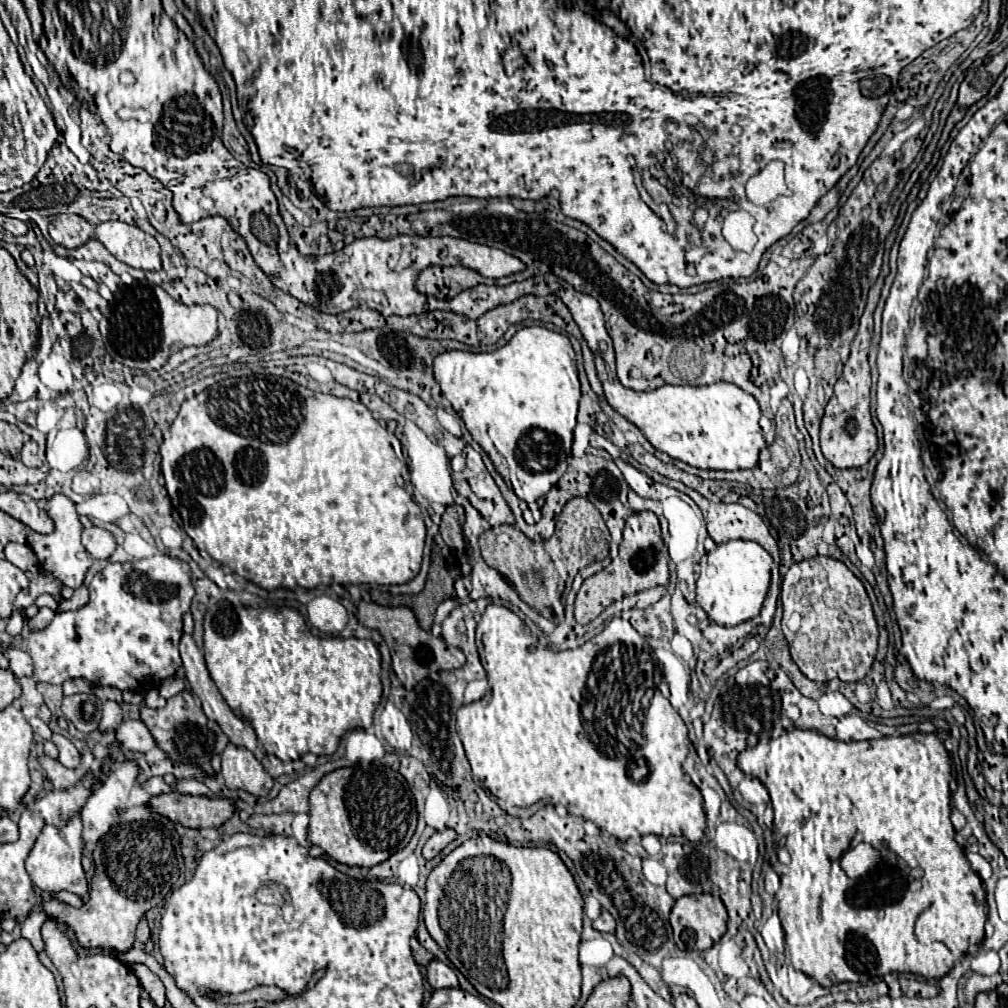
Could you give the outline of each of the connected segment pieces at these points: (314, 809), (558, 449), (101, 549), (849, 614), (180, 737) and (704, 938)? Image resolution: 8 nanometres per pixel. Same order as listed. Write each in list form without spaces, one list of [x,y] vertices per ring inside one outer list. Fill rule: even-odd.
[[[359,766],[353,768],[339,768],[335,772],[329,772],[321,778],[321,782],[311,790],[309,796],[309,842],[323,848],[323,852],[347,866],[359,866],[359,868],[373,868],[381,862],[385,862],[391,854],[405,848],[415,834],[417,828],[417,808],[415,800],[411,796],[411,790],[407,788],[405,778],[391,770],[389,766],[373,766],[369,770],[363,770]]]
[[[529,326],[521,328],[503,348],[473,354],[461,350],[449,350],[435,358],[433,362],[435,380],[441,386],[443,396],[451,402],[453,410],[465,422],[465,428],[473,436],[475,442],[487,452],[495,470],[507,482],[513,492],[525,500],[527,504],[537,502],[537,498],[545,496],[557,480],[563,476],[567,468],[567,460],[571,456],[573,428],[577,424],[577,412],[581,398],[580,381],[576,366],[576,354],[567,336],[547,330],[545,326]],[[533,430],[547,432],[549,440],[535,440]]]
[[[91,526],[83,530],[83,546],[93,558],[109,558],[117,544],[115,544],[115,538],[107,530]]]
[[[813,556],[801,562],[795,562],[781,584],[781,602],[783,602],[783,634],[789,642],[791,658],[799,670],[813,682],[829,682],[839,678],[843,682],[859,682],[869,672],[875,652],[877,652],[877,622],[873,616],[871,600],[865,592],[863,582],[841,562],[829,556]],[[791,614],[799,616],[799,628],[791,626]]]
[[[183,690],[181,694],[167,700],[163,708],[151,710],[147,706],[141,708],[141,720],[153,734],[157,746],[169,756],[173,762],[201,766],[207,758],[221,754],[227,746],[227,736],[221,732],[221,728],[215,722],[209,722],[203,716],[203,708],[199,702],[195,702],[195,696],[189,690]]]
[[[689,894],[675,902],[671,910],[671,928],[673,928],[673,940],[681,950],[707,950],[711,948],[723,934],[727,924],[727,910],[723,902],[711,894]]]

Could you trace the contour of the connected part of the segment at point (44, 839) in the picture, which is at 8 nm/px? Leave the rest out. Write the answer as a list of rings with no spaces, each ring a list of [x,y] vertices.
[[[75,816],[63,828],[55,828],[55,826],[43,828],[43,832],[39,834],[35,846],[31,848],[31,852],[27,856],[25,868],[27,868],[33,884],[37,888],[41,888],[43,892],[57,894],[61,890],[67,890],[67,892],[73,892],[77,896],[85,896],[89,888],[87,888],[85,870],[81,866],[81,850],[83,850],[81,820],[79,820],[79,816]]]

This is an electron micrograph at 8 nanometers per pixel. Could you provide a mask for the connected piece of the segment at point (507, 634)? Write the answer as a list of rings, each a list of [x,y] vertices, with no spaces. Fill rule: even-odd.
[[[489,604],[487,610],[483,612],[481,622],[477,624],[477,632],[481,632],[481,656],[483,656],[483,666],[487,670],[487,678],[489,678],[489,692],[471,704],[463,704],[457,710],[457,732],[461,736],[461,742],[465,746],[465,754],[469,758],[473,776],[483,784],[483,788],[493,796],[493,800],[501,806],[501,810],[505,810],[511,816],[519,816],[519,818],[529,818],[533,816],[539,808],[547,806],[547,804],[563,804],[569,814],[579,814],[585,820],[595,822],[601,830],[605,830],[607,834],[619,838],[621,842],[633,838],[635,834],[645,836],[645,834],[655,834],[655,836],[685,836],[689,842],[699,842],[705,834],[705,810],[703,810],[703,798],[699,794],[699,790],[685,778],[683,774],[683,760],[687,756],[687,746],[689,746],[689,738],[687,738],[687,728],[681,720],[681,716],[677,714],[677,710],[669,704],[667,698],[657,696],[657,688],[653,684],[653,658],[651,658],[651,650],[645,642],[643,636],[639,636],[639,632],[623,618],[613,618],[605,630],[601,634],[597,634],[593,640],[585,642],[579,648],[573,650],[563,650],[563,652],[553,652],[549,648],[541,648],[537,646],[537,638],[529,632],[529,628],[523,624],[523,620],[511,612],[505,606],[495,606]],[[593,670],[593,682],[587,684],[589,672]]]

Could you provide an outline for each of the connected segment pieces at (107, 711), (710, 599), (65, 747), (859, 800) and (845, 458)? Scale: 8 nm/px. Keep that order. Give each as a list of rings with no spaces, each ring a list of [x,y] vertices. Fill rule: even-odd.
[[[107,701],[103,704],[103,718],[99,724],[101,732],[111,732],[121,724],[121,708],[114,701]]]
[[[729,540],[707,552],[703,570],[697,578],[697,604],[719,626],[735,626],[759,614],[771,580],[773,558],[757,542]]]
[[[53,734],[53,744],[59,748],[59,762],[63,764],[63,766],[67,766],[67,768],[77,768],[79,764],[81,764],[81,754],[79,754],[79,750],[75,748],[75,744],[69,740],[69,738],[65,738],[65,736],[61,736],[61,734]]]
[[[795,728],[795,730],[783,732],[779,738],[770,738],[764,744],[759,743],[755,747],[745,749],[737,757],[737,765],[745,774],[756,776],[764,784],[765,788],[769,790],[769,796],[771,796],[771,802],[773,802],[773,824],[775,838],[777,838],[776,851],[778,857],[774,869],[781,882],[781,887],[777,890],[775,898],[779,902],[779,918],[781,918],[781,924],[783,924],[783,930],[785,930],[785,954],[787,954],[787,958],[793,964],[795,970],[801,970],[803,974],[813,978],[823,988],[831,988],[833,984],[841,984],[841,982],[867,984],[871,978],[879,978],[879,976],[885,976],[885,974],[891,974],[891,972],[913,972],[913,974],[921,974],[925,978],[943,978],[953,968],[953,962],[959,956],[963,956],[971,944],[977,944],[977,942],[983,940],[983,936],[985,936],[983,926],[985,926],[985,920],[987,920],[985,906],[983,906],[985,904],[985,892],[983,892],[981,878],[977,876],[977,872],[967,862],[965,852],[961,850],[961,846],[955,842],[955,828],[949,820],[949,814],[951,814],[949,783],[952,778],[950,755],[937,734],[917,732],[915,736],[891,735],[879,738],[879,740],[869,740],[869,742],[839,742],[839,740],[827,738],[827,736],[823,736],[819,732],[813,732],[813,730]],[[855,842],[869,842],[879,850],[891,850],[901,860],[905,860],[905,864],[909,864],[909,868],[923,868],[925,874],[923,874],[921,880],[914,880],[909,884],[911,892],[905,892],[903,898],[901,898],[901,882],[897,882],[897,874],[885,874],[885,870],[881,870],[881,866],[877,866],[875,870],[871,870],[863,878],[849,880],[845,876],[845,872],[839,868],[839,856],[849,846],[853,846]]]
[[[887,270],[879,276],[879,280],[869,290],[869,298],[867,298],[865,312],[861,316],[859,332],[851,344],[851,356],[845,362],[843,374],[839,376],[839,380],[835,384],[835,392],[827,404],[825,416],[821,420],[821,452],[837,468],[861,468],[873,458],[873,454],[877,450],[877,434],[875,434],[875,426],[871,422],[871,412],[869,412],[871,370],[867,364],[867,354],[869,354],[869,344],[871,344],[871,336],[873,336],[873,312],[879,302],[879,296],[881,296],[885,276],[887,276]]]

